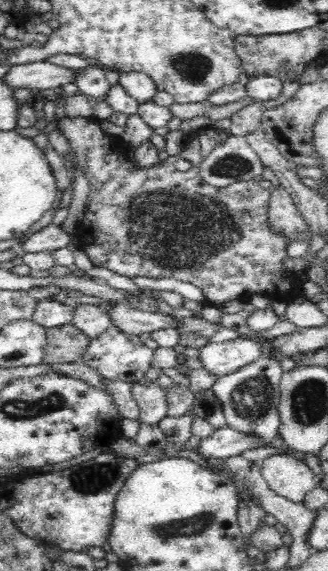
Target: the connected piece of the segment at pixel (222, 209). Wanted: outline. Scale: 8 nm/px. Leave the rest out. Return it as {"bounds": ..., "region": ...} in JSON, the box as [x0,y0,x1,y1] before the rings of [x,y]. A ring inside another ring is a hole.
{"bounds":[56,118,303,307],"region":[[[61,118],[56,129],[70,142],[77,165],[87,177],[91,189],[85,202],[85,216],[79,234],[83,251],[88,254],[88,263],[129,278],[176,278],[190,282],[201,288],[205,302],[215,307],[227,300],[249,299],[249,296],[261,292],[287,294],[289,303],[299,296],[301,285],[297,284],[303,284],[299,274],[291,272],[287,280],[287,272],[281,266],[289,242],[277,230],[271,230],[268,222],[270,189],[262,188],[254,179],[217,188],[203,182],[199,176],[201,162],[229,136],[225,134],[228,129],[210,127],[191,134],[185,138],[184,147],[178,155],[169,155],[151,167],[125,160],[122,137],[107,136],[99,121],[93,118]],[[179,158],[189,160],[191,168],[177,170],[175,162]]]}

